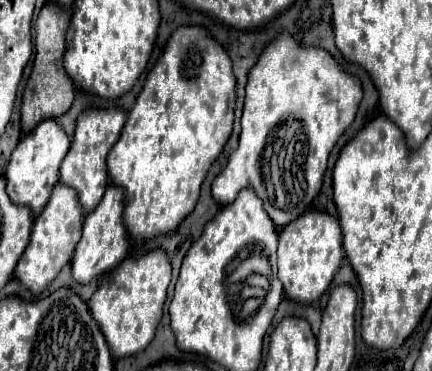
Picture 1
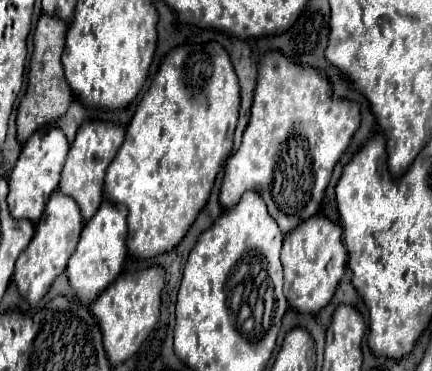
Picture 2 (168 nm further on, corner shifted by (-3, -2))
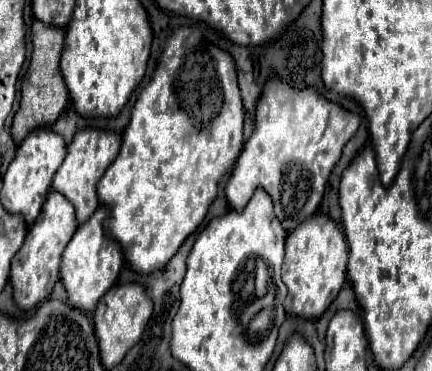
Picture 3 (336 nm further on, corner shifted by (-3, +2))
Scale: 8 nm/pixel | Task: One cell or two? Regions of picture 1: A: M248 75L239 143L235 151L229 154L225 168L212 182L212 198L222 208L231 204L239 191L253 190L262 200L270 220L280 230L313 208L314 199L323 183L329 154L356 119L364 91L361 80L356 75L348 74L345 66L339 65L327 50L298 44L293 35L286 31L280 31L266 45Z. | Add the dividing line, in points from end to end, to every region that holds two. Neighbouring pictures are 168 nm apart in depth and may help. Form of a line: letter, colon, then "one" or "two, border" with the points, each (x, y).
A: one

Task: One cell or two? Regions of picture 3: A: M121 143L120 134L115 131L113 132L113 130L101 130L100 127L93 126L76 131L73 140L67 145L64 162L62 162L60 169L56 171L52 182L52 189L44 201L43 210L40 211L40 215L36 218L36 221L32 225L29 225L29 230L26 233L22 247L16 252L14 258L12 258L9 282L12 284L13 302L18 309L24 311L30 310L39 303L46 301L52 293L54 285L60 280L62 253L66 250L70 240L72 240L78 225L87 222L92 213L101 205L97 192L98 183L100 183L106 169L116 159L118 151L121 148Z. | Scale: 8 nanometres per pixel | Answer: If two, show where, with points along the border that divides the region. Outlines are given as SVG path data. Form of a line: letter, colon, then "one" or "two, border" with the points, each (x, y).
A: two, border (52, 189), (59, 191), (71, 203), (75, 212), (75, 220), (79, 224)

